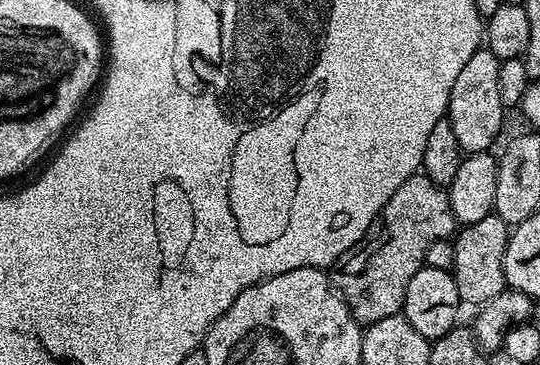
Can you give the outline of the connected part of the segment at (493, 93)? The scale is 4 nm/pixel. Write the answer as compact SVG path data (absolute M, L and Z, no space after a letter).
M480 49L469 57L465 69L461 69L457 81L453 81L453 93L449 97L446 118L453 125L453 133L457 136L457 145L468 155L476 155L479 151L491 151L495 138L503 127L503 111L505 105L501 101L501 89L497 86L497 69L501 60L486 49Z

